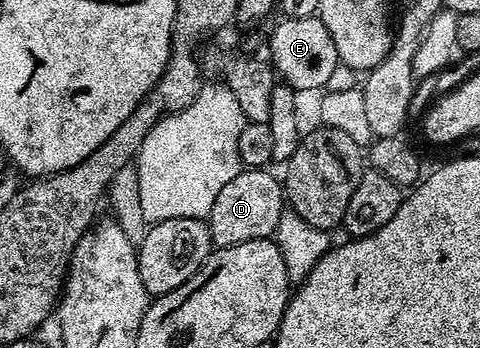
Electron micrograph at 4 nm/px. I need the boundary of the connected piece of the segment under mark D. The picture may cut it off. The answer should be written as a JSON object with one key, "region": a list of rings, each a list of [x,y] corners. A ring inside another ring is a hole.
{"region":[[[241,169],[214,197],[214,209],[207,217],[208,232],[216,247],[242,245],[242,241],[272,239],[278,229],[278,221],[286,209],[284,188],[268,169]]]}

